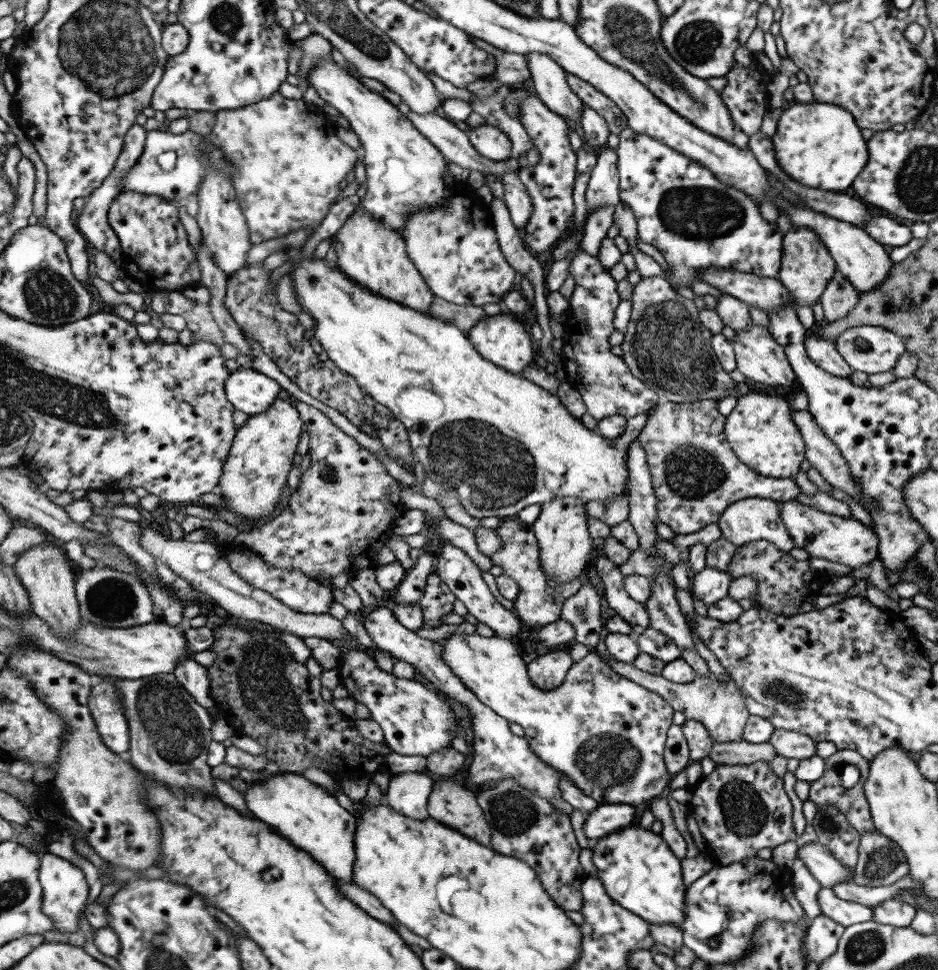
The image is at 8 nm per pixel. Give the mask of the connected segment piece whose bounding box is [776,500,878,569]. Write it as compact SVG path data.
M796 500L776 502L780 506L780 517L793 539L795 548L805 550L813 558L825 558L831 562L861 568L878 556L878 538L874 530L853 517L837 516L819 512L810 506L803 506Z

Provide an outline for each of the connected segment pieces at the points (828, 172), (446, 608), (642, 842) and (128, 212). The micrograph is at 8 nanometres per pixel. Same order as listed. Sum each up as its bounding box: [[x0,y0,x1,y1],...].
[[770,102,866,192],[420,571,453,627],[591,824,685,926],[109,191,202,294]]

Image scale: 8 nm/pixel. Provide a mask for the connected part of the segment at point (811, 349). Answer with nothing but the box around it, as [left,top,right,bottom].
[803,332,853,378]

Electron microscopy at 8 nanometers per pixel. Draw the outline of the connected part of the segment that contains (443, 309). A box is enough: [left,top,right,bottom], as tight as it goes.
[428,296,483,335]

